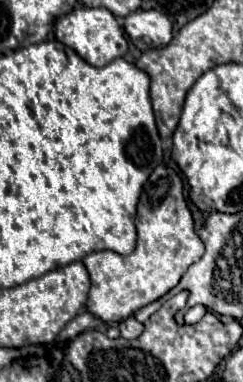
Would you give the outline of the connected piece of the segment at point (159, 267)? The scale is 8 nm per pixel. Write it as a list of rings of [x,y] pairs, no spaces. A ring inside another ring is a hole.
[[[158,166],[144,184],[136,212],[138,240],[130,256],[120,256],[110,250],[84,256],[84,266],[90,274],[90,292],[86,310],[102,322],[120,322],[132,312],[158,300],[172,290],[184,276],[190,264],[204,254],[204,244],[194,232],[194,220],[184,200],[184,184],[178,170]]]

